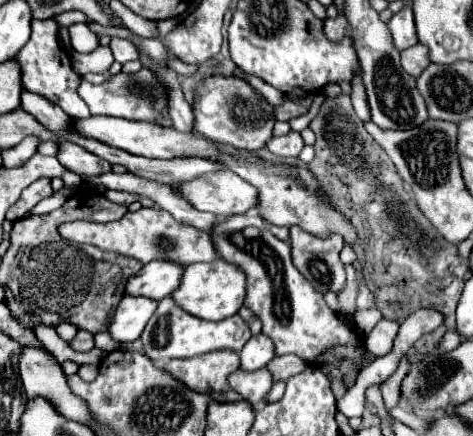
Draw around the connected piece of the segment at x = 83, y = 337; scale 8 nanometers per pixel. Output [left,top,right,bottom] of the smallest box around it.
[69,329,93,351]

